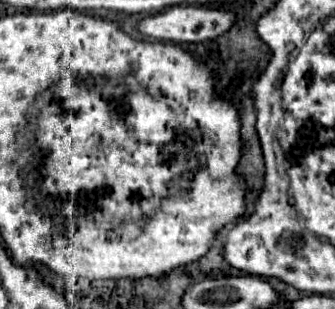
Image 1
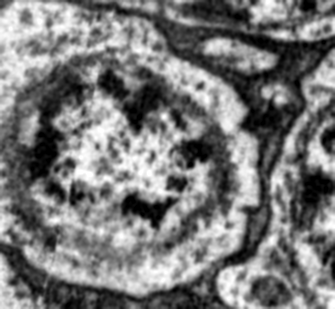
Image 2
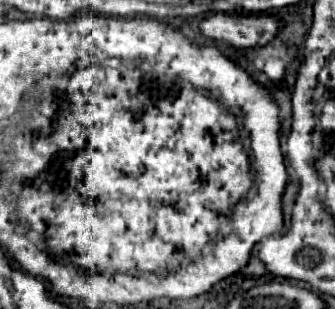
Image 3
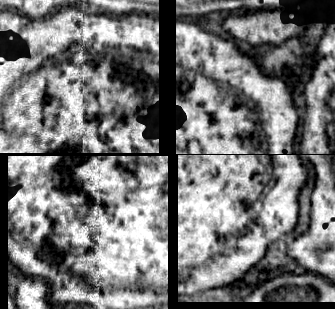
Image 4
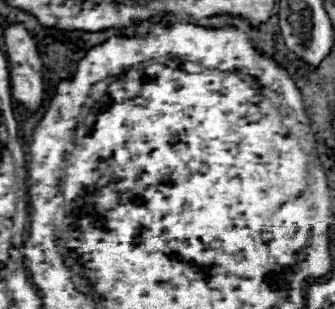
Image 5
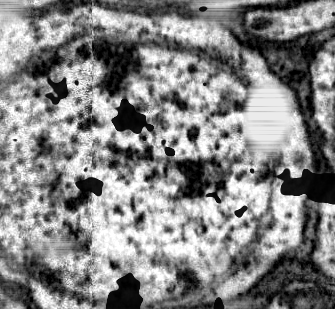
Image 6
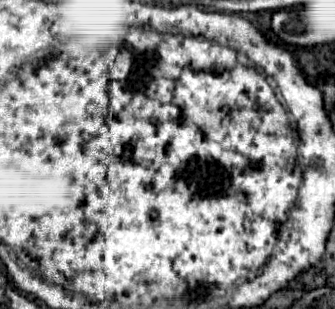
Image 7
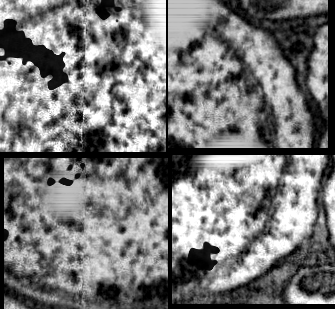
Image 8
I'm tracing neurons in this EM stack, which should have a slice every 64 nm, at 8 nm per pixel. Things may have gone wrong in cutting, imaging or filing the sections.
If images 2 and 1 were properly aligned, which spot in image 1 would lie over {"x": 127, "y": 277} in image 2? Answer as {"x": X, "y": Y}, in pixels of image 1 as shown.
{"x": 149, "y": 265}

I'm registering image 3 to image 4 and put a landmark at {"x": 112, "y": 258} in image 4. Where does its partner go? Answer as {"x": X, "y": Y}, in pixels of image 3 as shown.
{"x": 105, "y": 257}

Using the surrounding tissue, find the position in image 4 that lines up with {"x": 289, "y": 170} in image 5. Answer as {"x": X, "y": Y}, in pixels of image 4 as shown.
{"x": 154, "y": 278}

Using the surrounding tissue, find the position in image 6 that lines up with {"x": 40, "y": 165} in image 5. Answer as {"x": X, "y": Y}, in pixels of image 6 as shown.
{"x": 175, "y": 30}

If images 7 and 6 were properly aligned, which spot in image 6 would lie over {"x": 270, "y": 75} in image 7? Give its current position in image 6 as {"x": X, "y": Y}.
{"x": 248, "y": 72}

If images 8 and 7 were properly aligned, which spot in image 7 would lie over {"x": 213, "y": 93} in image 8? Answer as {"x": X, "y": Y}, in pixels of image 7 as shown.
{"x": 248, "y": 116}

